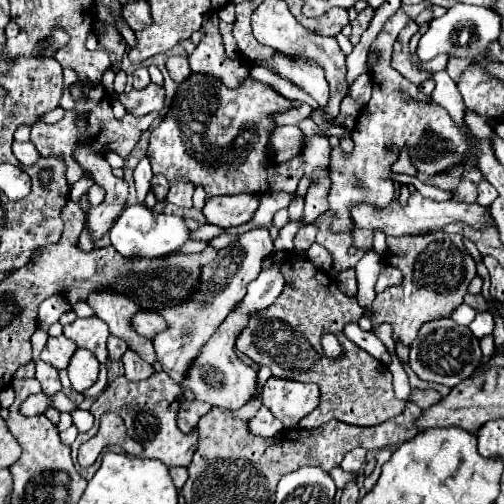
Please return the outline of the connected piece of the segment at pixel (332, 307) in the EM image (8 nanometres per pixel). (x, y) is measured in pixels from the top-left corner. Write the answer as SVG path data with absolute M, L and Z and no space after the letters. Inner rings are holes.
M291 252L287 256L287 260L281 262L281 274L285 278L285 288L281 292L281 296L275 300L273 306L261 310L261 320L259 320L259 312L249 314L249 322L247 326L241 330L241 334L237 336L237 350L243 352L245 356L249 356L253 362L271 368L273 376L277 378L289 378L289 380L299 380L299 382L313 382L319 386L321 390L321 402L319 406L307 414L301 420L301 428L317 428L319 424L329 422L331 418L337 418L345 424L355 424L355 426L375 426L381 424L389 418L395 418L403 412L405 402L395 398L393 392L393 376L391 372L371 354L367 354L365 350L361 350L359 346L355 346L351 340L347 342L347 338L341 334L343 326L347 322L357 322L363 316L363 308L357 304L357 298L349 298L345 296L337 282L323 270L317 270L305 256L299 256L295 252ZM325 334L335 334L339 336L339 342L343 346L343 354L337 356L335 360L329 360L323 352L321 346L321 338Z

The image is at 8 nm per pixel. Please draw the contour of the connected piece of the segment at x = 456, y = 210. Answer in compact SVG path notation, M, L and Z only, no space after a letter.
M419 192L409 196L409 204L405 208L399 206L399 202L391 202L387 208L377 210L373 206L361 204L359 208L353 208L353 218L359 224L359 228L365 230L383 230L385 234L391 236L425 236L429 232L437 232L445 228L449 222L475 222L475 228L483 226L489 218L485 216L485 210L479 204L467 204L467 202L457 202L455 198L447 202L435 202L431 198L423 198Z

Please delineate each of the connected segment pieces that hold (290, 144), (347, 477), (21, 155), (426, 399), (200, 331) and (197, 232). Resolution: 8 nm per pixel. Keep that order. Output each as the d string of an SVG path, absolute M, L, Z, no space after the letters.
M277 126L269 134L269 148L275 162L289 162L299 154L301 130L297 126Z
M340 466L329 472L338 488L343 489L350 481L356 481L357 475L350 474L341 469Z
M15 142L13 144L13 152L17 156L17 160L23 164L23 166L33 166L37 164L37 160L41 158L41 154L37 152L37 148L31 144L31 142Z
M413 388L409 392L409 396L407 396L407 400L413 402L413 404L417 404L421 410L433 406L439 398L441 398L441 394L437 390L419 390L419 388Z
M253 228L241 234L237 244L219 250L217 258L201 270L199 292L189 302L183 302L181 306L175 308L165 308L161 312L161 316L169 324L169 330L155 336L153 346L157 352L157 360L163 364L163 370L173 380L181 384L191 360L195 360L195 356L199 354L199 348L213 336L219 324L235 308L235 304L243 300L243 296L247 294L247 284L255 280L255 276L259 276L261 272L263 256L269 256L271 252L273 252L273 240L267 228Z
M185 219L185 222L191 229L191 240L211 240L211 238L227 232L227 228L219 228L213 224L201 225L196 219Z

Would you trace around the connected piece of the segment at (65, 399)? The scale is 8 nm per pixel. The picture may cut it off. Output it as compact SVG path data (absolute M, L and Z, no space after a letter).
M59 392L59 394L55 394L53 398L53 406L59 410L59 412L75 412L79 406L77 406L77 402L73 402L69 396L65 396L63 392Z

